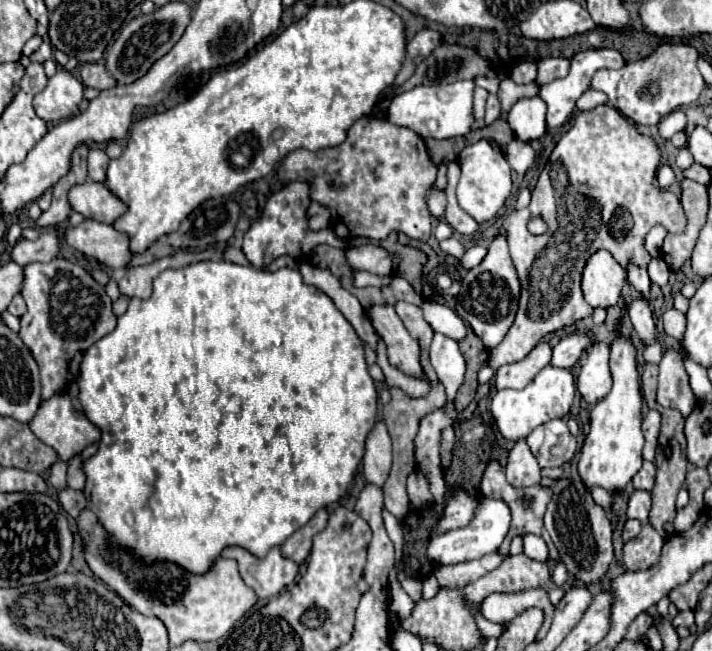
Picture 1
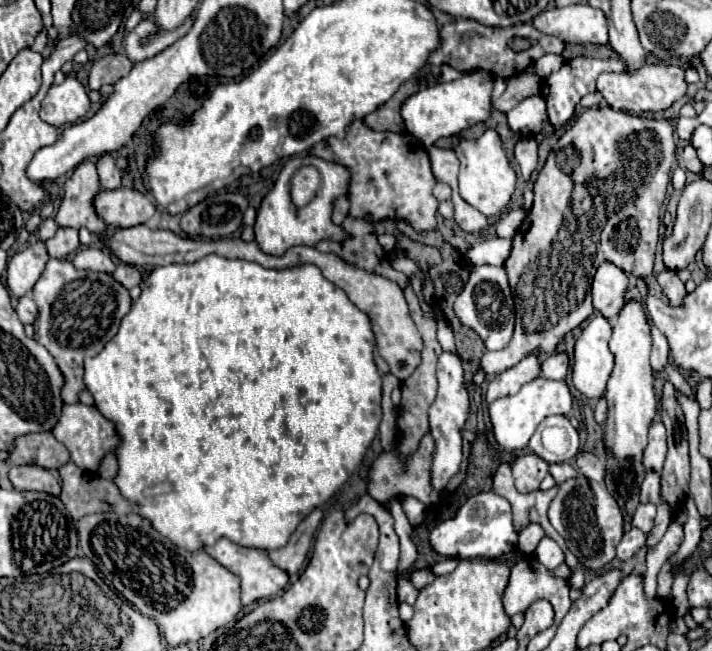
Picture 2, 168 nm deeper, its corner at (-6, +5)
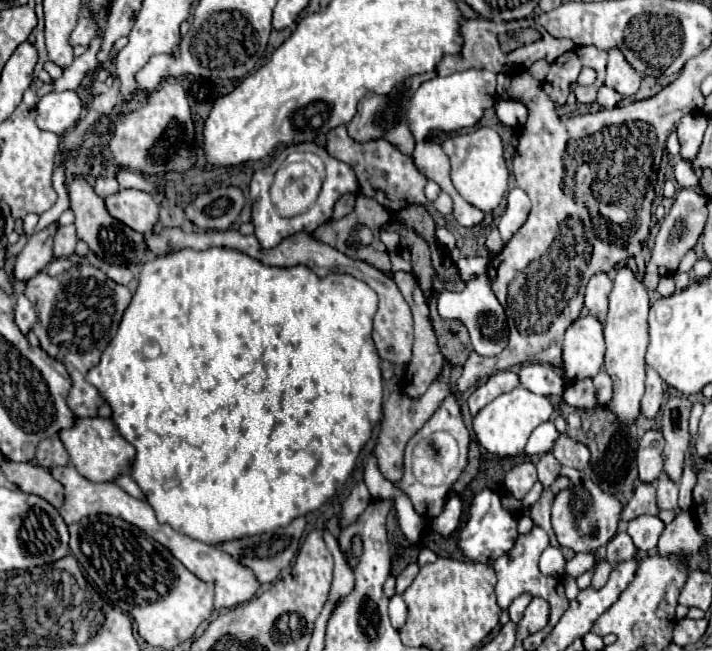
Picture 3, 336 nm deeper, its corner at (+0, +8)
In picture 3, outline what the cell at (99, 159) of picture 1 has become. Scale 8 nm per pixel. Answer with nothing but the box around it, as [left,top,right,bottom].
[95,177,119,197]

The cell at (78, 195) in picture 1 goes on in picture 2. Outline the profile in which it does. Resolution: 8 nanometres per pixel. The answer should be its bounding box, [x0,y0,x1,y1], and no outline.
[95,188,155,228]

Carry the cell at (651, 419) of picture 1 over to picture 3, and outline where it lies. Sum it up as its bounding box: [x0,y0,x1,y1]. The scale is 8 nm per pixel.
[637,429,663,483]

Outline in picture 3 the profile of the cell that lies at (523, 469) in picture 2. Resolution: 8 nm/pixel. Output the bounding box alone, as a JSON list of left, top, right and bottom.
[505,461,537,499]

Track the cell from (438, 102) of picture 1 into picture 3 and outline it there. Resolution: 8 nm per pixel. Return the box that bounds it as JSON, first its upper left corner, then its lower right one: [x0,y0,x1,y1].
[407,69,497,141]

